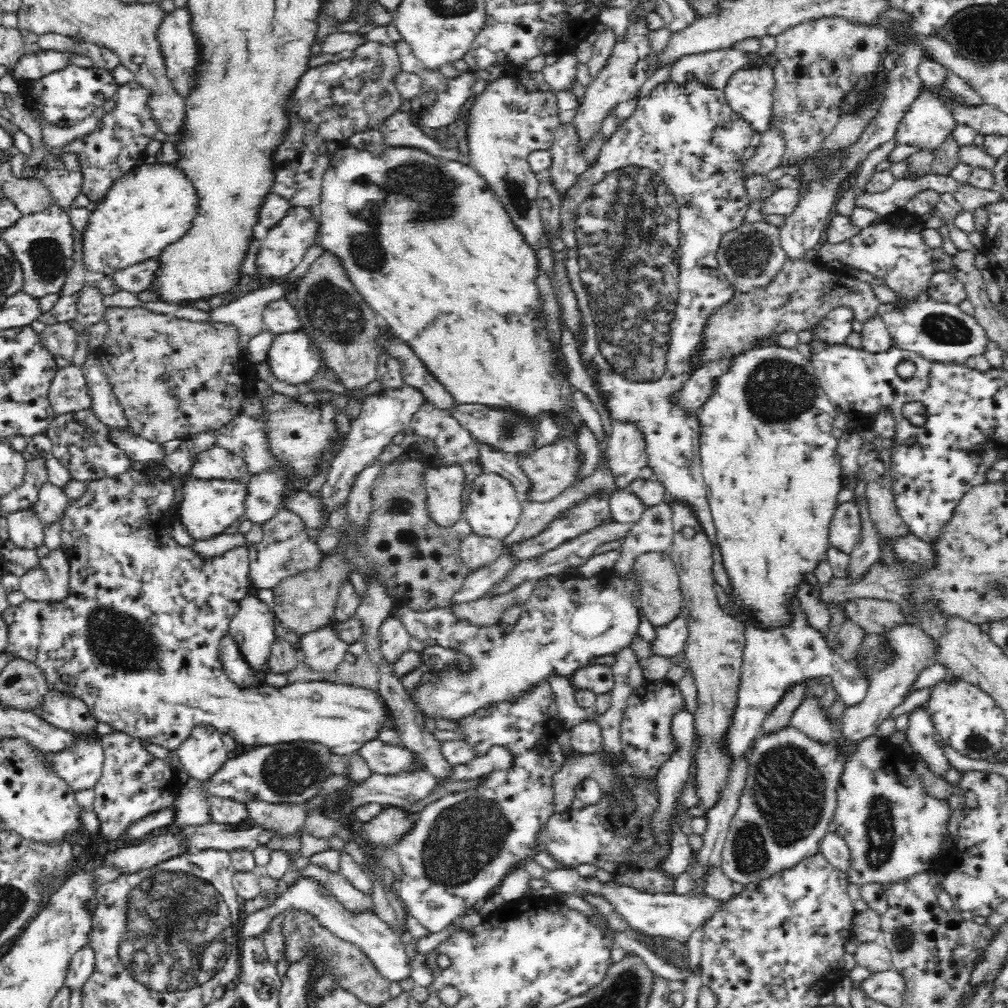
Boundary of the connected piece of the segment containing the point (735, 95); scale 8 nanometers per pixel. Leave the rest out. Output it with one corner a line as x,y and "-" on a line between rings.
764,36
760,42
760,56
756,59
754,66
737,70
728,79
727,85
723,89
725,90
729,105
733,108
734,112
742,116
745,122
748,122
750,127
754,129
754,132
761,132
763,135
772,128
772,124
775,124
773,121
775,78
773,67
766,60
769,60
770,56
775,56
778,45
776,45
776,38
774,36

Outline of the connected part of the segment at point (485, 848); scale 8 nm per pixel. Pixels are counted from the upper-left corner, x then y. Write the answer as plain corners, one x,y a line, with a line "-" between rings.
548,681
537,684
527,695
514,702
501,702
476,711
472,716
458,721
458,731
465,735
464,742
482,756
494,746
506,746
514,755
512,768
495,770
475,787
457,793
448,793
426,805
415,815
414,825
400,836
394,846
403,874
397,884
399,896
407,916
414,916
430,933
438,933
468,914
478,900
491,895
503,877
519,867
541,847
537,833
544,830
547,820
554,814
552,776
565,762
558,737
563,732
558,720
557,704

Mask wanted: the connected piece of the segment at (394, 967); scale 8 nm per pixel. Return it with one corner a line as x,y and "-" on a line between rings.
300,877
292,886
284,891
279,898
272,902
268,907
262,907
256,915
246,915
241,922
241,937
244,939
252,936
261,936
268,928
272,919
288,910
288,908
297,908
311,912
322,926
325,926
330,933
338,936
345,942
356,944
366,953
366,957
372,961
374,967
380,971
382,977
388,981
401,981
410,978
411,972
415,969
410,966
410,959
406,956
406,938
400,936
386,922
382,921
374,913
352,913
340,903
334,895
328,894
324,886
313,878

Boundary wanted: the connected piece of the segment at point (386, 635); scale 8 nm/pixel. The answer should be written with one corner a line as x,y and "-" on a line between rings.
395,615
384,619
379,630
383,658
394,664
405,652
412,650
407,628

